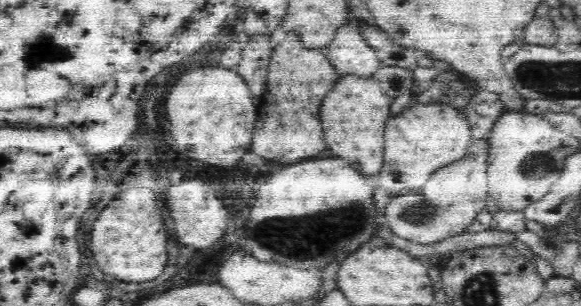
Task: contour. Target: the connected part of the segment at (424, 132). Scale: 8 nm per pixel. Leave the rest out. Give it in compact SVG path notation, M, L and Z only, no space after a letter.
M415 106L387 122L385 158L378 172L379 190L391 197L418 192L436 170L465 158L472 144L472 132L462 111L449 106Z

